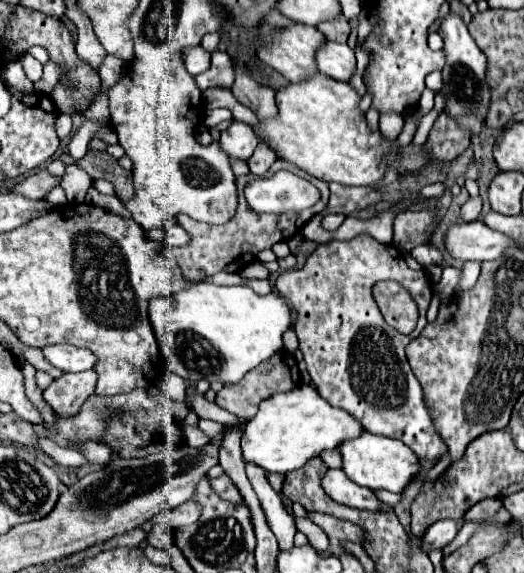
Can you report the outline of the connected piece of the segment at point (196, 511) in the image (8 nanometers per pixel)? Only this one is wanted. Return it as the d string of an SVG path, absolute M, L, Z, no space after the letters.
M187 501L187 503L183 503L177 509L171 509L171 511L165 511L165 513L155 515L153 517L153 523L161 523L165 527L177 529L177 527L195 523L199 519L199 515L201 515L201 505L195 503L195 501Z

